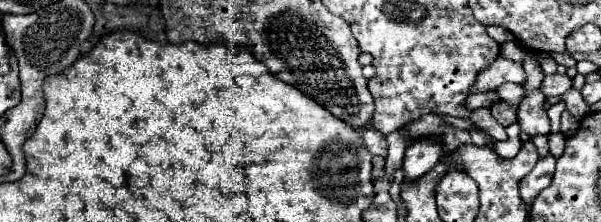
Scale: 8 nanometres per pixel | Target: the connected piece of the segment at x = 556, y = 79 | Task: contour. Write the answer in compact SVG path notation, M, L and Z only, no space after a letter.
M547 74L543 78L543 94L545 96L561 96L573 88L573 80L567 74Z

